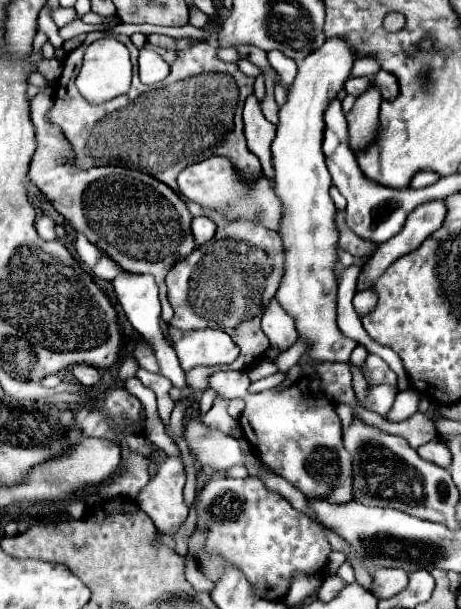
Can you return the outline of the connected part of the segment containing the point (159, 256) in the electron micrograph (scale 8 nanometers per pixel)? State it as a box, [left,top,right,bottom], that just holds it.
[29,88,197,322]

